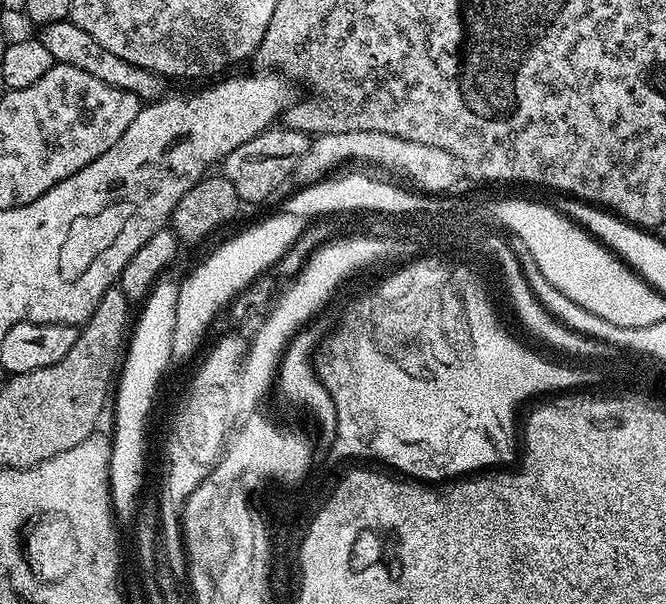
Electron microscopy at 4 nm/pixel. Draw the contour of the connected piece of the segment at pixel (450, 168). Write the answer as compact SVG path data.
M350 130L340 134L322 134L312 140L310 150L306 150L306 158L298 162L294 173L294 180L297 185L307 186L317 184L318 181L331 177L343 164L351 160L365 160L368 164L377 164L388 172L393 172L401 181L407 182L413 189L425 194L448 194L451 188L462 180L462 165L456 156L446 150L438 150L438 146L426 146L426 142L410 142L406 138L398 138L394 134L378 134L378 130Z

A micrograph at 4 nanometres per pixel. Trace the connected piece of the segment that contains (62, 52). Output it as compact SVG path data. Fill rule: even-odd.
M71 19L59 20L47 25L43 32L44 45L46 50L50 50L55 63L78 66L78 70L86 70L86 74L94 74L94 78L102 78L104 84L109 84L134 94L141 102L161 99L161 77L154 75L153 72L142 70L130 62L126 62L126 58L118 58L118 54L110 54L110 50L106 50L106 46L98 46L95 38L90 38L90 34L86 34L86 30L82 30L79 26L73 24Z

